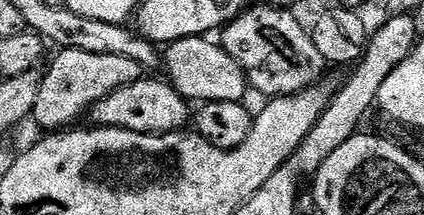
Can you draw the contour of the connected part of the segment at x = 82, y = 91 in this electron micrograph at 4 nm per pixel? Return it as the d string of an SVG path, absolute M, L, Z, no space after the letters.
M61 50L58 58L41 75L41 87L35 96L35 108L32 121L37 121L45 132L61 132L72 127L80 114L88 115L99 100L103 100L111 92L123 88L143 77L143 71L135 60L126 60L124 56L99 56L99 52L83 52L82 50Z

